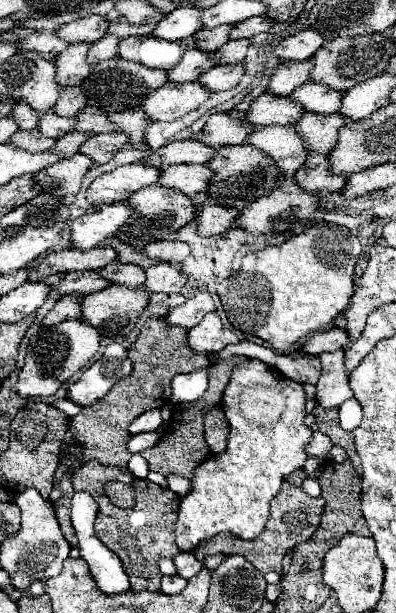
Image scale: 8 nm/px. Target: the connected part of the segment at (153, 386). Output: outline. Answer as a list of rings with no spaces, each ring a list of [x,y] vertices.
[[[150,316],[138,334],[138,340],[128,350],[128,358],[132,360],[132,376],[128,376],[128,380],[120,380],[120,384],[116,384],[108,392],[108,396],[104,396],[104,400],[98,400],[96,404],[84,406],[78,412],[78,416],[68,420],[68,430],[66,430],[64,442],[62,442],[60,456],[62,458],[70,456],[74,460],[74,464],[62,476],[62,480],[58,484],[62,496],[54,502],[54,510],[56,510],[60,530],[72,548],[78,546],[78,540],[74,536],[74,528],[70,524],[70,500],[74,494],[74,488],[70,482],[72,472],[88,460],[98,460],[104,466],[118,466],[118,468],[128,466],[128,460],[132,456],[126,448],[126,442],[130,436],[130,432],[128,432],[130,422],[146,410],[162,408],[170,400],[170,394],[172,394],[170,382],[176,374],[188,374],[188,372],[194,372],[194,370],[208,366],[208,356],[194,354],[188,348],[186,336],[188,336],[188,330],[168,328],[164,318]]]

